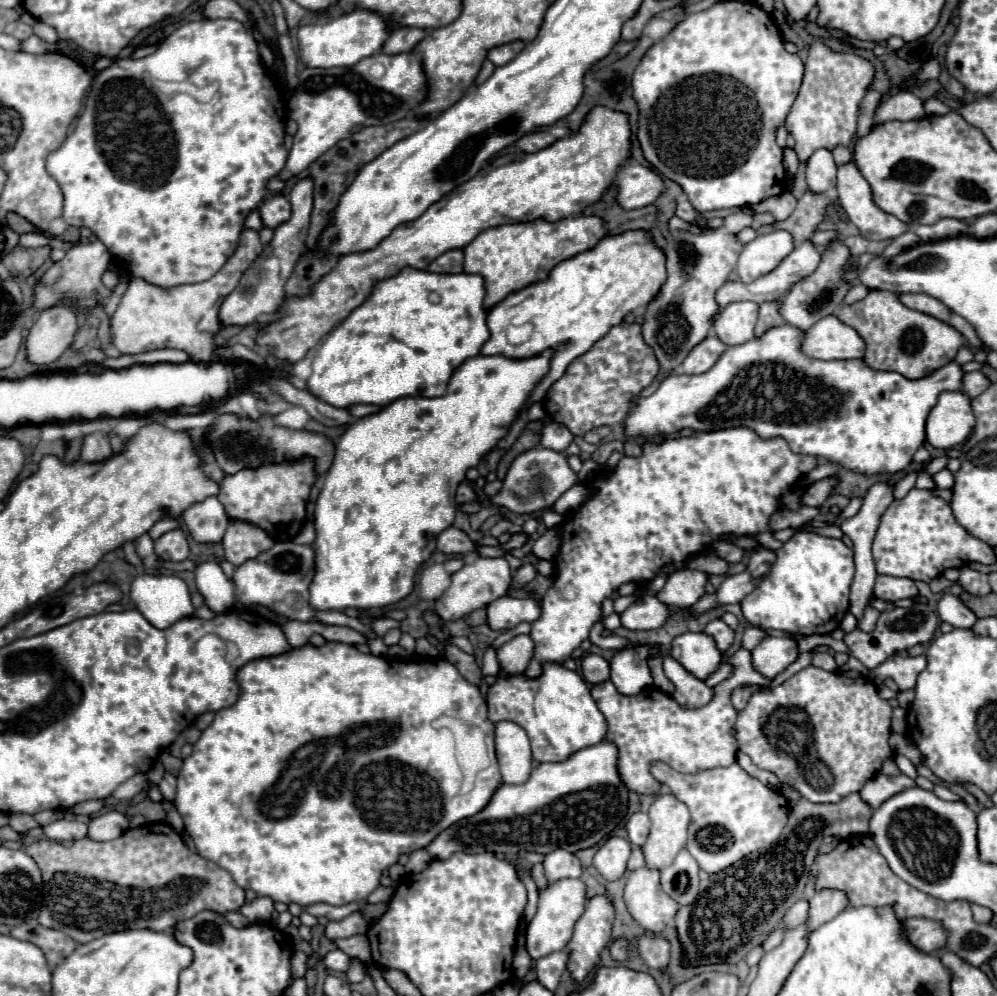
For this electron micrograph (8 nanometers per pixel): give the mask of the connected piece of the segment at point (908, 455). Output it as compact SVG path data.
M794 326L770 328L762 338L754 338L740 346L730 346L720 356L720 360L704 374L698 376L666 376L652 396L638 396L626 418L624 434L628 438L654 438L660 434L676 434L682 430L692 432L712 432L720 428L752 428L760 438L784 438L792 452L824 458L838 462L858 474L898 474L906 470L912 462L912 454L926 440L926 418L936 406L940 392L960 390L964 370L960 364L950 362L936 370L932 376L920 380L908 380L898 372L876 372L868 368L862 360L840 360L826 362L808 358L800 350L804 332Z

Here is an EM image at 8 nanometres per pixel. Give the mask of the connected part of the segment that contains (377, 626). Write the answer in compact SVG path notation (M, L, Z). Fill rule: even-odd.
M378 618L372 624L372 630L377 636L382 637L388 630L399 628L400 622L391 618Z

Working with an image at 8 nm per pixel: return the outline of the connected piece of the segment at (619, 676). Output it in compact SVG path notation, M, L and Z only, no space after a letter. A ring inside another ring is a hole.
M634 646L628 650L620 650L610 662L610 680L620 694L634 696L642 692L644 686L652 684L652 676L648 670L648 656L654 654L656 646Z

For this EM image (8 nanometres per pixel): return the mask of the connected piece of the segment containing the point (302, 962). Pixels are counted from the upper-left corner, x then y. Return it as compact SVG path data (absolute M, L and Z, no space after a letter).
M296 950L291 957L291 970L294 979L304 977L307 966L307 956L304 952Z

